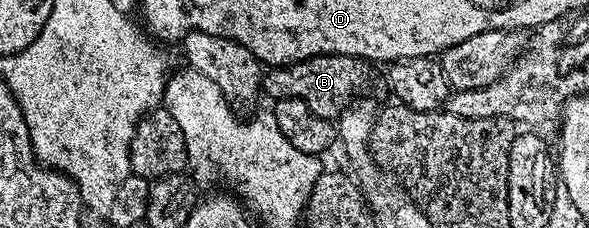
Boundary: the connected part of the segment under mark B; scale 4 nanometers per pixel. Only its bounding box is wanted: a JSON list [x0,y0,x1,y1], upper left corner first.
[262,55,373,119]

